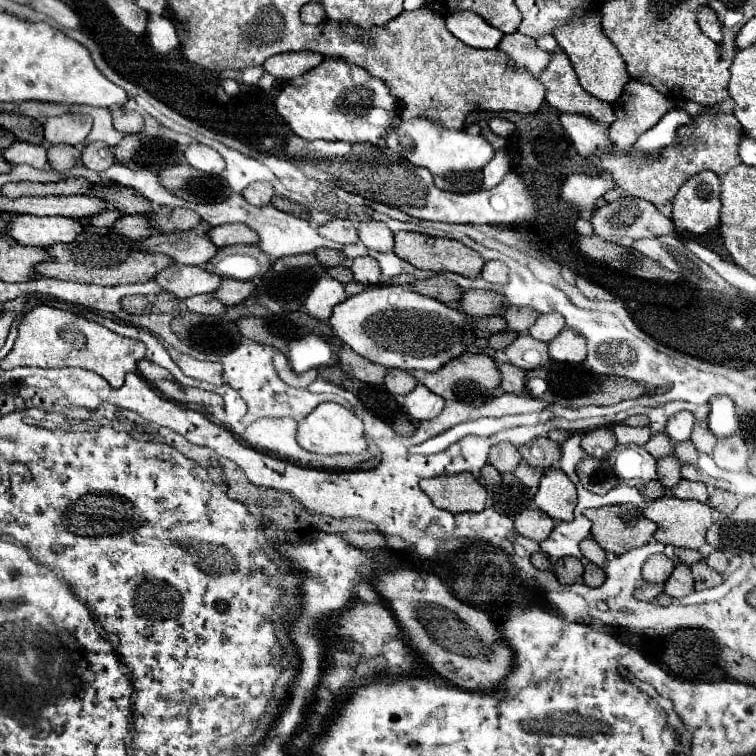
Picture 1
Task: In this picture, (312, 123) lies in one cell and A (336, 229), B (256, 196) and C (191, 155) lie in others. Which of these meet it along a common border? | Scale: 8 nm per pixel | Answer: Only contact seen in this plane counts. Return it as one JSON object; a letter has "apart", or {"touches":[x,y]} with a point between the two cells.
{"A":"apart","B":"apart","C":"apart"}

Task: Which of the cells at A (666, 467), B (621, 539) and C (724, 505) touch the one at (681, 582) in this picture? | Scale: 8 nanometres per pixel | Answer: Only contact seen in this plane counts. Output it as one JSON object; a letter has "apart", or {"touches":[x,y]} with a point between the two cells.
{"A":"apart","B":"apart","C":"apart"}

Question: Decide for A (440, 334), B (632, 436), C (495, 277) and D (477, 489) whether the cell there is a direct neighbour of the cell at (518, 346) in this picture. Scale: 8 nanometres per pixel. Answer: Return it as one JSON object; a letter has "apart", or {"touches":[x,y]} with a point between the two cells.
{"A":"apart","B":"apart","C":"apart","D":"apart"}

